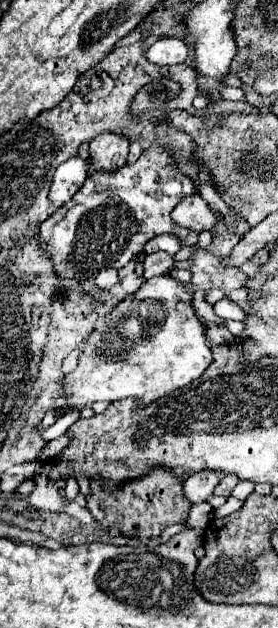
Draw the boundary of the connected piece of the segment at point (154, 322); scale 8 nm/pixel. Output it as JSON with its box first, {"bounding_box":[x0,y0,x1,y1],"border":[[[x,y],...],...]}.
{"bounding_box":[63,274,211,410],"border":[[[169,274],[151,278],[89,334],[77,368],[65,376],[67,402],[63,408],[79,410],[97,400],[117,402],[129,396],[149,404],[197,380],[211,358],[205,324],[193,310],[193,292],[187,284]]]}

